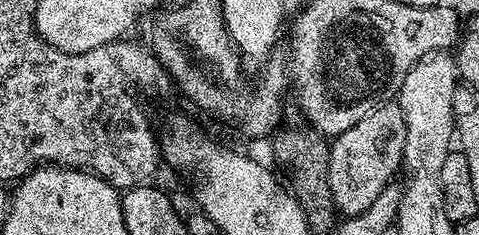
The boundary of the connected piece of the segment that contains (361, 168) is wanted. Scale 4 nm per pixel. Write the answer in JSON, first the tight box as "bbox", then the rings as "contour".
{"bbox":[328,101,406,217],"contour":[[[394,101],[378,104],[364,118],[356,121],[356,125],[352,125],[352,129],[333,136],[332,142],[329,144],[328,181],[331,183],[334,204],[343,216],[349,217],[364,213],[364,209],[368,209],[368,205],[372,205],[372,201],[376,201],[376,197],[380,197],[380,193],[384,188],[391,186],[393,179],[390,178],[397,171],[399,174],[400,168],[403,166],[402,154],[404,153],[405,140],[406,122],[402,116],[402,110],[399,109],[397,102]]]}

